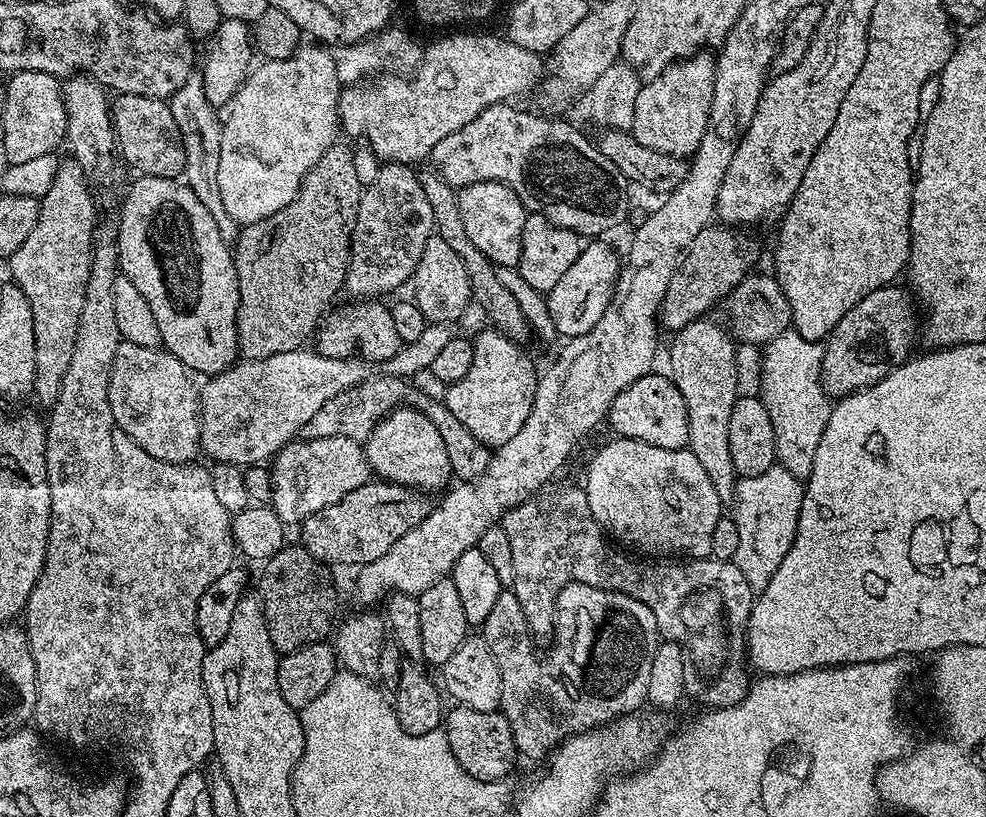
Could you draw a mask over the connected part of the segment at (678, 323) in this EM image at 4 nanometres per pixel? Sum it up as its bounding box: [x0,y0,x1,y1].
[658,222,760,333]

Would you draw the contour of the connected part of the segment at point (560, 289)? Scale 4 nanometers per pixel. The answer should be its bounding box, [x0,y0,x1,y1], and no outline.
[546,238,622,338]

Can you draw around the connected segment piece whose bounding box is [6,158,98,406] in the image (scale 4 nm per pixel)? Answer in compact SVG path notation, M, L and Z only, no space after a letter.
M75 158L61 163L56 171L54 182L44 196L39 197L40 213L38 224L18 250L7 257L6 264L12 271L11 279L19 286L26 298L30 298L30 314L34 314L34 386L35 399L40 399L44 406L51 406L58 398L66 366L70 366L70 354L74 354L74 342L78 334L78 322L82 318L82 302L86 298L86 282L92 269L92 237L98 226L96 204L92 201L90 185L84 174L84 167Z

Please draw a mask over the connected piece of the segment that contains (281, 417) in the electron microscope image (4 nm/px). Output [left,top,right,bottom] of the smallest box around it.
[199,324,454,466]

